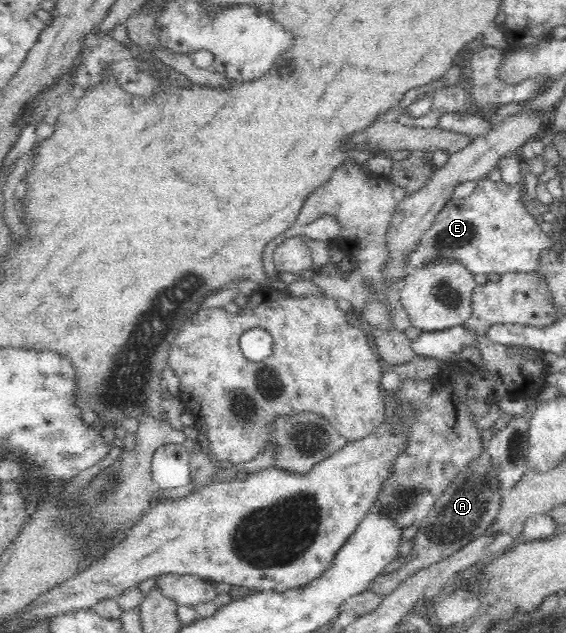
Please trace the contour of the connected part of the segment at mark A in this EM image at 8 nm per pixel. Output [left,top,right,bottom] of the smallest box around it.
[369,448,504,597]

